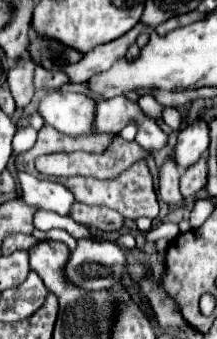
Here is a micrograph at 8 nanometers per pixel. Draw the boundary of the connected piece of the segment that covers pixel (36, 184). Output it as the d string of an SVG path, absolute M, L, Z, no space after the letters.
M23 171L17 173L17 181L21 189L21 199L33 207L55 211L59 215L67 215L71 209L71 203L75 201L73 193L59 181L37 179Z

